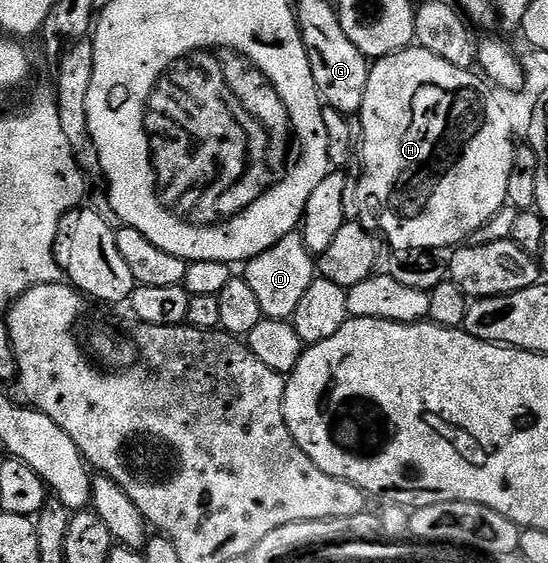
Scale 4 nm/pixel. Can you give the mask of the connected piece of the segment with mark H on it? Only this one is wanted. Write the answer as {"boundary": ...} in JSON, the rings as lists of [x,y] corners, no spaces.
{"boundary":[[[417,46],[405,48],[403,52],[394,52],[391,56],[383,56],[373,61],[368,86],[364,90],[364,102],[360,113],[360,119],[362,119],[362,132],[360,128],[362,177],[358,180],[357,219],[369,232],[380,233],[381,239],[385,243],[387,240],[391,244],[391,249],[453,249],[455,246],[469,241],[470,235],[476,230],[480,230],[480,226],[484,226],[484,222],[488,222],[488,218],[492,218],[492,214],[496,214],[501,208],[507,207],[508,178],[514,167],[516,137],[512,126],[509,125],[508,114],[503,101],[499,98],[497,100],[493,96],[495,93],[491,91],[487,81],[481,75],[475,74],[473,76],[474,74],[471,69],[452,66],[452,62],[444,62],[444,58],[436,58],[436,54]]]}

